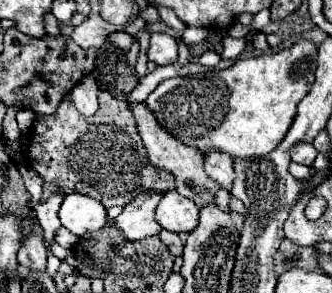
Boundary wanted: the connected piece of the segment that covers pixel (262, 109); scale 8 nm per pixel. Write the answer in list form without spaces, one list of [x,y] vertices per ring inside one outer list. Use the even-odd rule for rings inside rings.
[[[299,39],[289,49],[241,59],[225,71],[167,79],[145,99],[145,105],[153,111],[159,125],[185,145],[203,153],[229,153],[233,159],[261,157],[283,141],[295,117],[297,103],[313,85],[315,59],[315,43]]]

